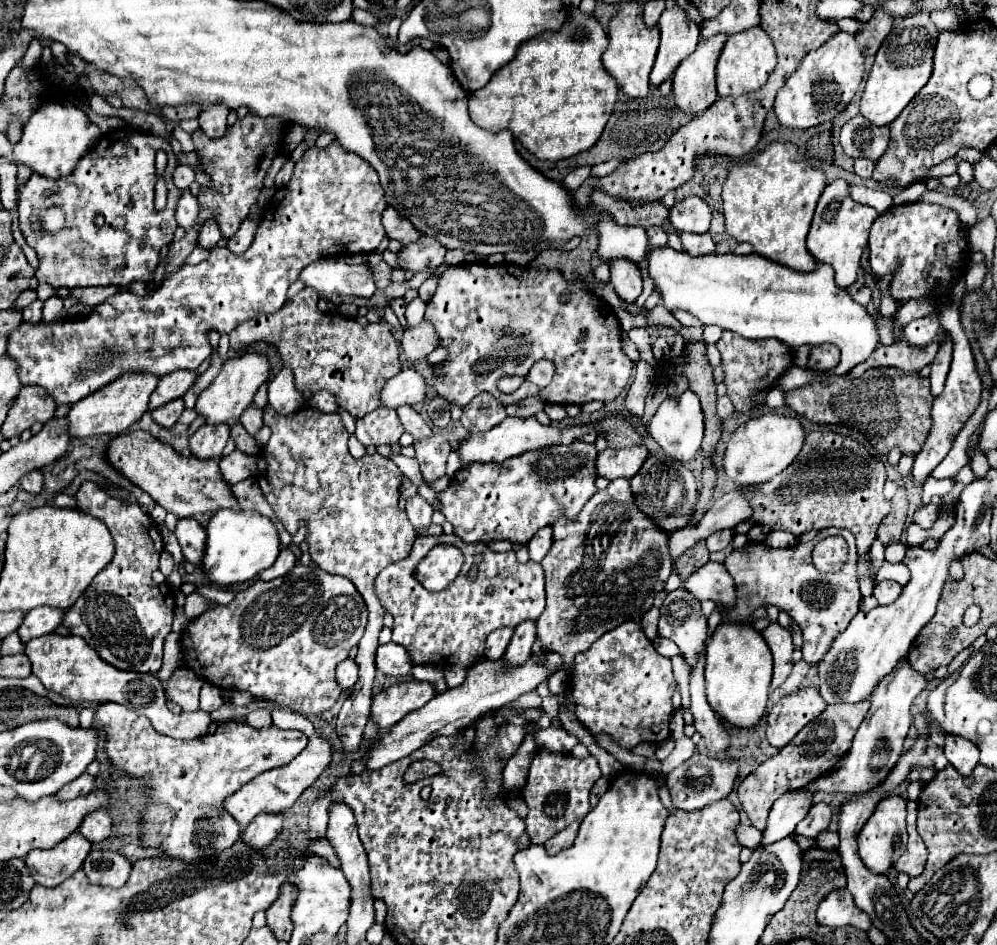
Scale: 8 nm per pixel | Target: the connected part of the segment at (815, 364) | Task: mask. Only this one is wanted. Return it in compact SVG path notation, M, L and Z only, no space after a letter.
M817 345L811 347L811 359L809 359L809 369L817 369L817 371L825 371L825 369L833 369L841 359L841 353L835 345Z

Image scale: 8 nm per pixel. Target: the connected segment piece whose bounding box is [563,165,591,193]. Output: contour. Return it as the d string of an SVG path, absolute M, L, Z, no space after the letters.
M577 167L577 169L573 169L567 177L565 177L565 181L563 181L563 185L573 193L573 191L577 191L581 185L583 185L583 181L587 179L587 177L591 177L591 167Z

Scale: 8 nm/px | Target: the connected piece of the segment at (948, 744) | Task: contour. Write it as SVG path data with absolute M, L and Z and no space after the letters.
M947 735L945 739L945 757L949 759L949 763L961 773L961 775L969 775L977 763L979 763L979 749L957 735Z

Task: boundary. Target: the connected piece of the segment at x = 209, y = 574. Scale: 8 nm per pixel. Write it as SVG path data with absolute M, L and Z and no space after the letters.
M217 511L207 525L207 541L201 559L201 569L209 583L219 587L231 587L237 583L251 581L259 571L271 567L279 555L279 535L275 525L253 511Z

